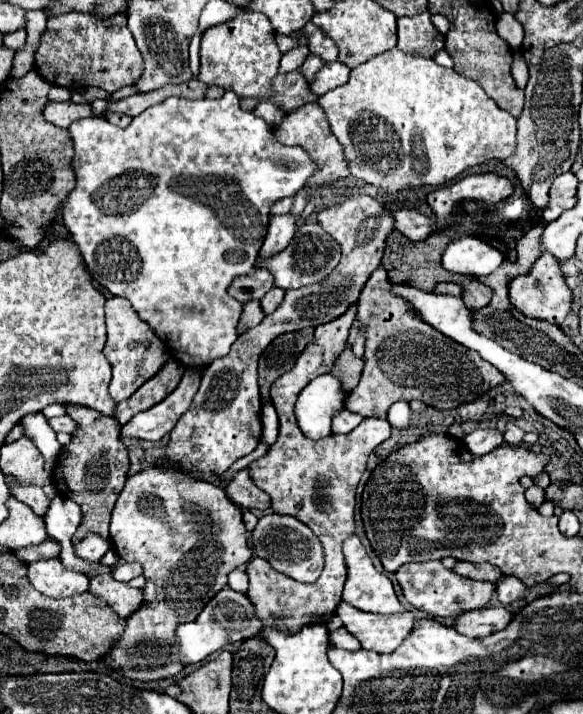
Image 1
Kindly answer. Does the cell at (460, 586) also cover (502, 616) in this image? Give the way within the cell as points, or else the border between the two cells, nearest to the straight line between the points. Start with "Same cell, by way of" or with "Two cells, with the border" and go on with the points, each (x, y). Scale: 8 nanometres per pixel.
Two cells, with the border (454, 618), (457, 618), (459, 615), (461, 615), (461, 613), (466, 613), (467, 611), (472, 611), (473, 609), (484, 609), (485, 607), (488, 607)

